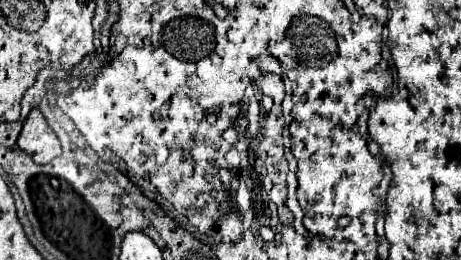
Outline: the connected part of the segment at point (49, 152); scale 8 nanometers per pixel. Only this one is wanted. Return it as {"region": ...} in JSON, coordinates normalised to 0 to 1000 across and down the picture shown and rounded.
{"region":[[[78,415],[61,438],[61,454],[52,469],[52,492],[39,523],[39,562],[56,592],[65,592],[65,608],[78,631],[104,631],[108,615],[117,615],[134,585],[126,523],[104,485],[91,431]]]}

